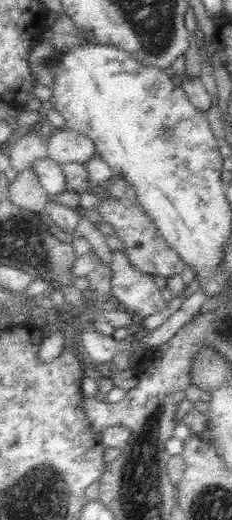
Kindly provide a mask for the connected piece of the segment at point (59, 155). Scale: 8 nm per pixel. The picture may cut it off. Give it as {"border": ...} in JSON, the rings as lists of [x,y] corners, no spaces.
{"border":[[[55,129],[48,137],[48,157],[60,165],[83,163],[97,155],[94,142],[85,135],[71,129]]]}

